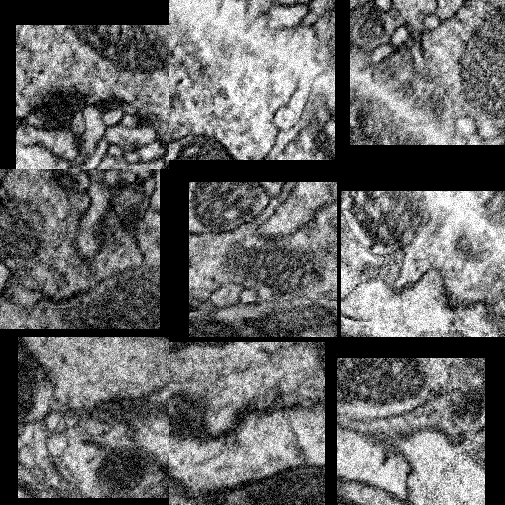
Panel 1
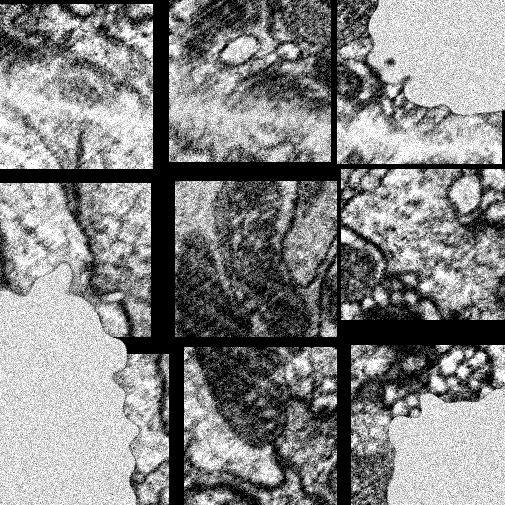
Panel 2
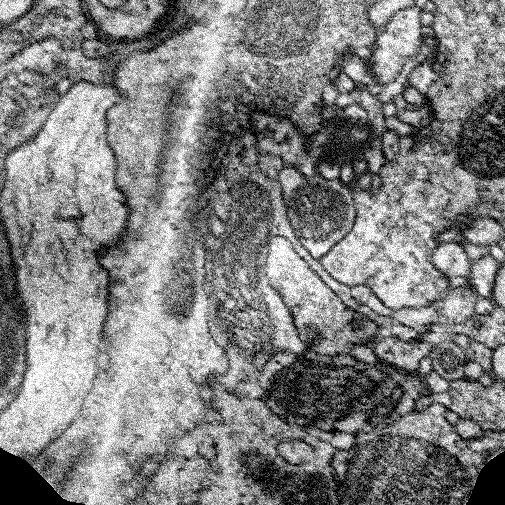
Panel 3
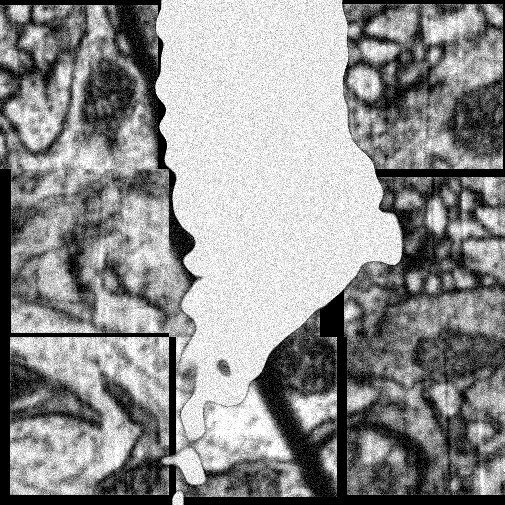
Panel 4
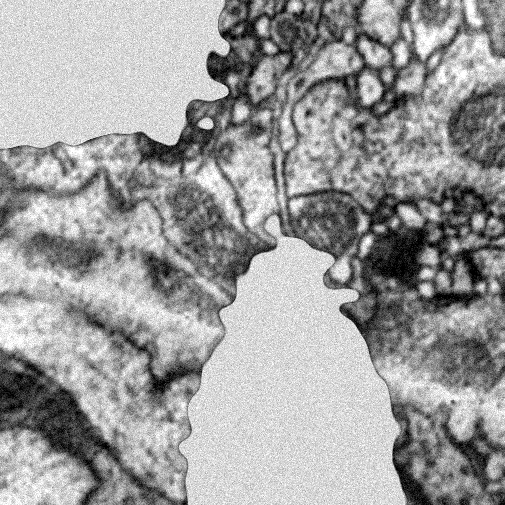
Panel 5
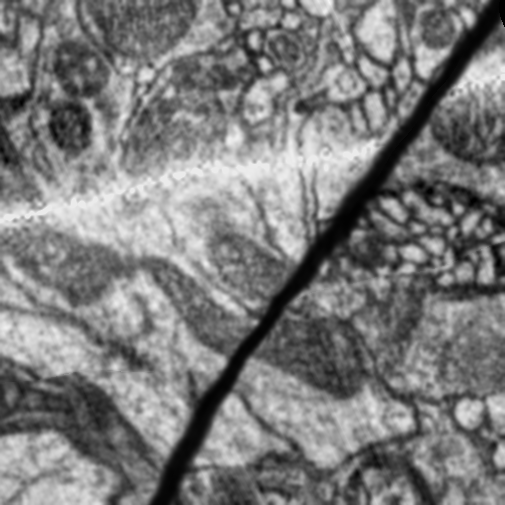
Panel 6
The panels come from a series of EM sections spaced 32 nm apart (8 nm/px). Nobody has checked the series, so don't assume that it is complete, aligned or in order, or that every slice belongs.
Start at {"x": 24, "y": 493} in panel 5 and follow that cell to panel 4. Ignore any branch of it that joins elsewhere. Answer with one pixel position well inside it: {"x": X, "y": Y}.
{"x": 43, "y": 478}

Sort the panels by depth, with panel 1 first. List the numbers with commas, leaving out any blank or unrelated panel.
1, 6, 5, 3, 2, 4

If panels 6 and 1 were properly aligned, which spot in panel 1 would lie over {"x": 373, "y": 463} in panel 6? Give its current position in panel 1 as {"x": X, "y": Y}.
{"x": 30, "y": 369}

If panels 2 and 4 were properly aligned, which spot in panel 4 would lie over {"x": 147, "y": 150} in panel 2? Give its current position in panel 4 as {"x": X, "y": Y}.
{"x": 150, "y": 202}

